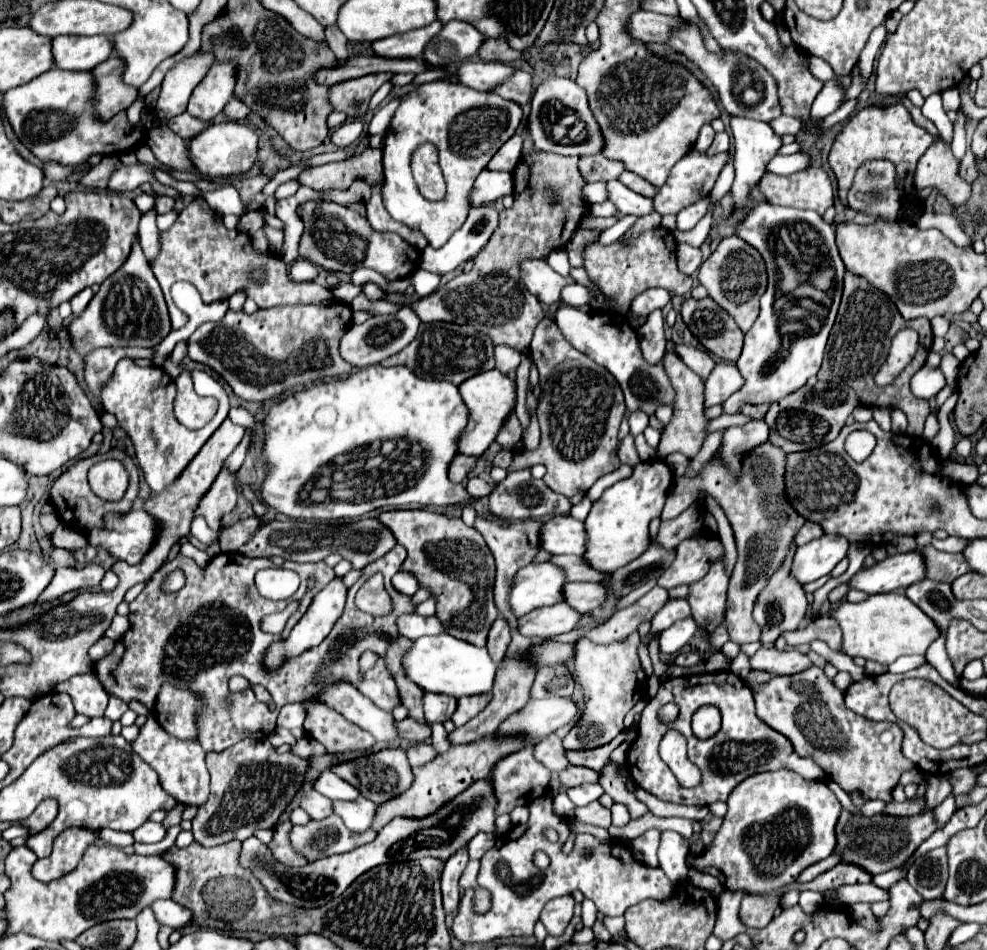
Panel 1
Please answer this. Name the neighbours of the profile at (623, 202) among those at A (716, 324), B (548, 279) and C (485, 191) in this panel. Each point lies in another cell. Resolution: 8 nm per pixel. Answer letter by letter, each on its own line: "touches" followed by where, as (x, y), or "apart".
A: apart
B: apart
C: apart

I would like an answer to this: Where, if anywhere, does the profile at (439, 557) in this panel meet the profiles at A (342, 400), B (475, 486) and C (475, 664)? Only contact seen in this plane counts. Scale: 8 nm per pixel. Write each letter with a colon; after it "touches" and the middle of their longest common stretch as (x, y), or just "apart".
A: touches (411, 506)
B: apart
C: touches (464, 640)

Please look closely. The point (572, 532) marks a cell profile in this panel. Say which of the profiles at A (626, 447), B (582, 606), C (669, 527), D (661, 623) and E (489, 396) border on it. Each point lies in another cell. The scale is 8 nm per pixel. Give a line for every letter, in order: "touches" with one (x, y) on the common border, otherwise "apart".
A: apart
B: apart
C: apart
D: apart
E: apart

